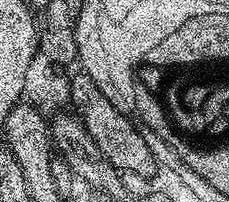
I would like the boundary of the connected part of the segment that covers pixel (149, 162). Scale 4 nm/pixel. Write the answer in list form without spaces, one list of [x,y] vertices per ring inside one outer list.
[[[77,73],[72,79],[72,84],[68,87],[68,95],[72,98],[72,103],[78,110],[78,118],[84,123],[84,127],[89,131],[90,137],[97,143],[98,149],[105,158],[113,164],[120,173],[129,171],[147,177],[154,176],[158,158],[153,144],[148,144],[145,132],[131,119],[120,112],[112,104],[113,96],[107,95],[90,77],[83,73]]]

